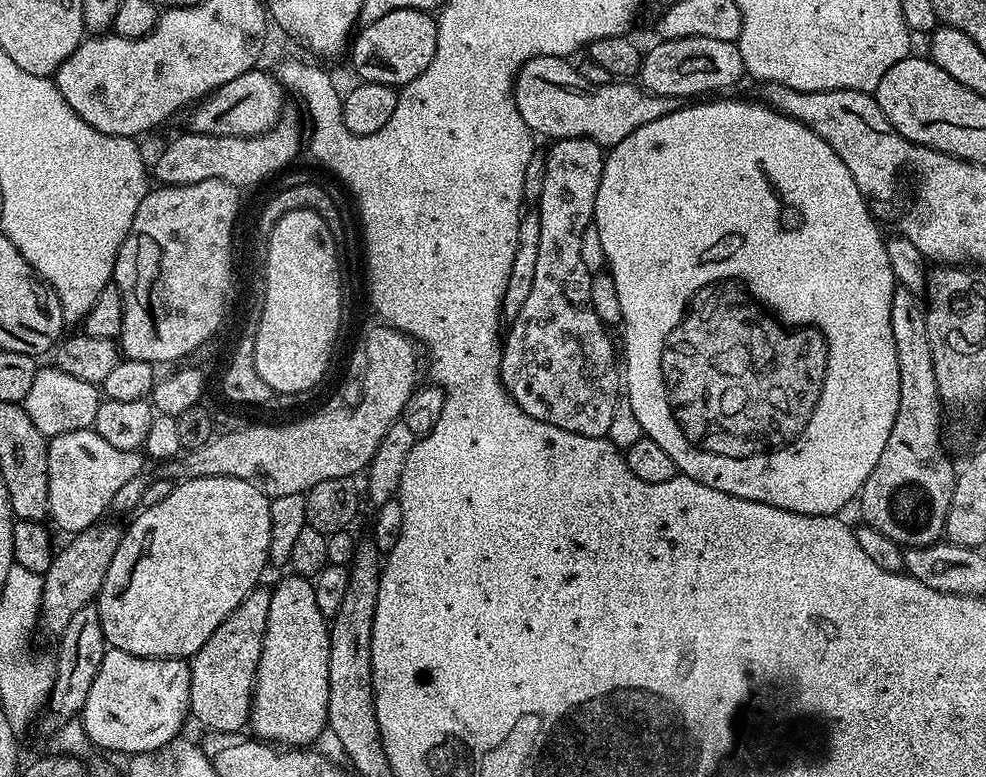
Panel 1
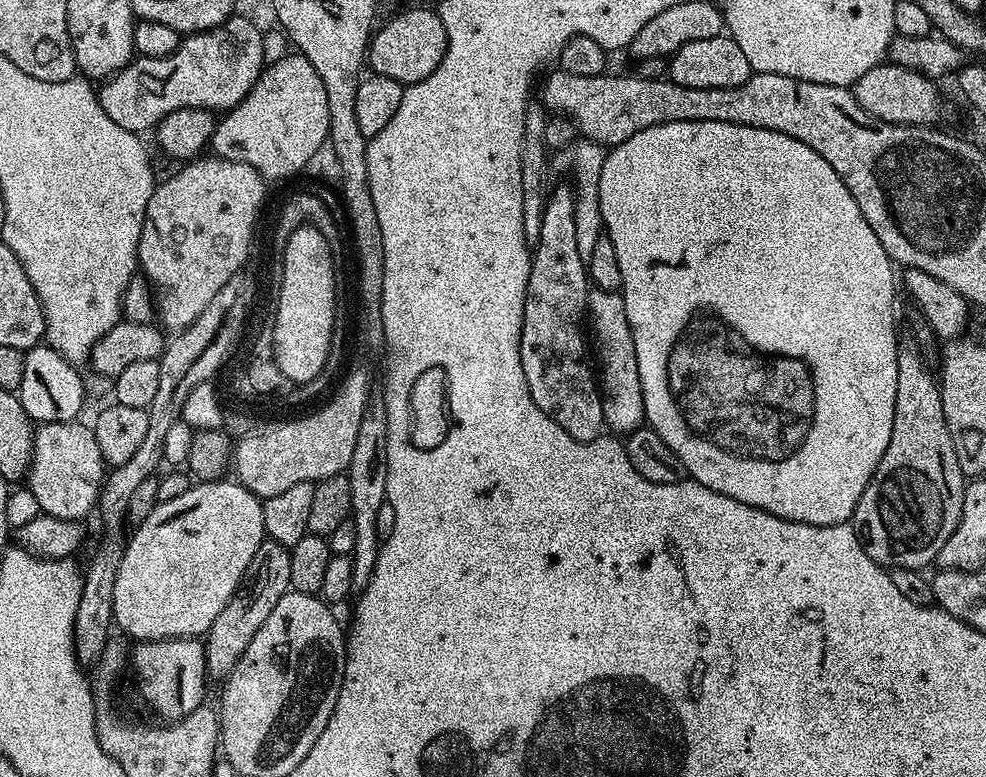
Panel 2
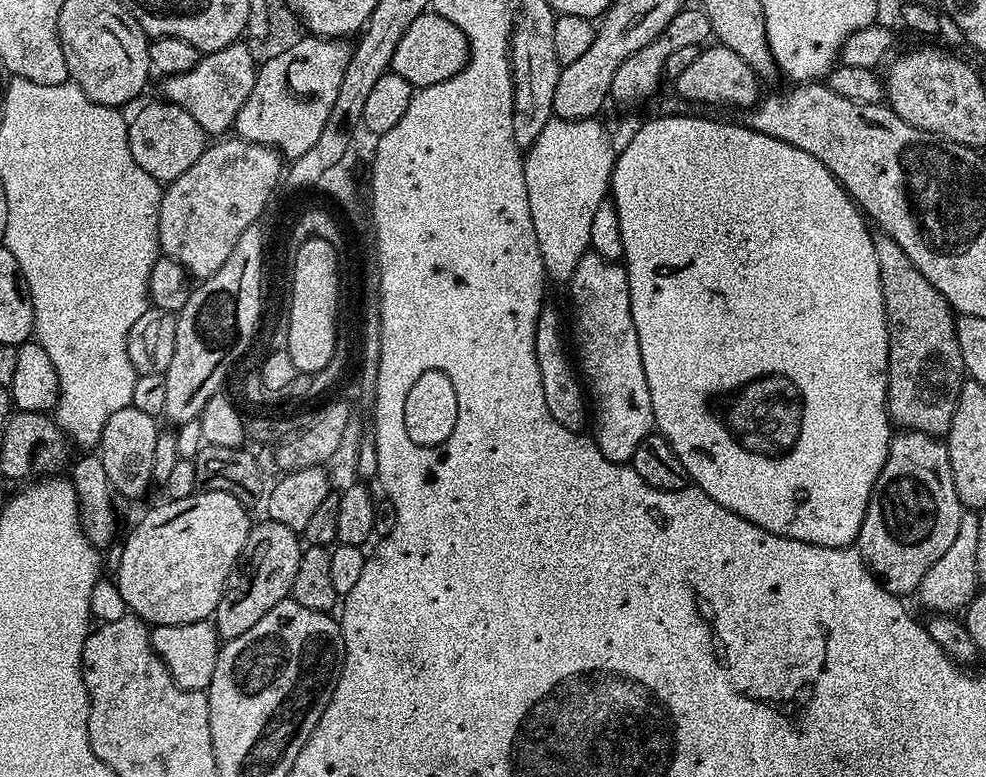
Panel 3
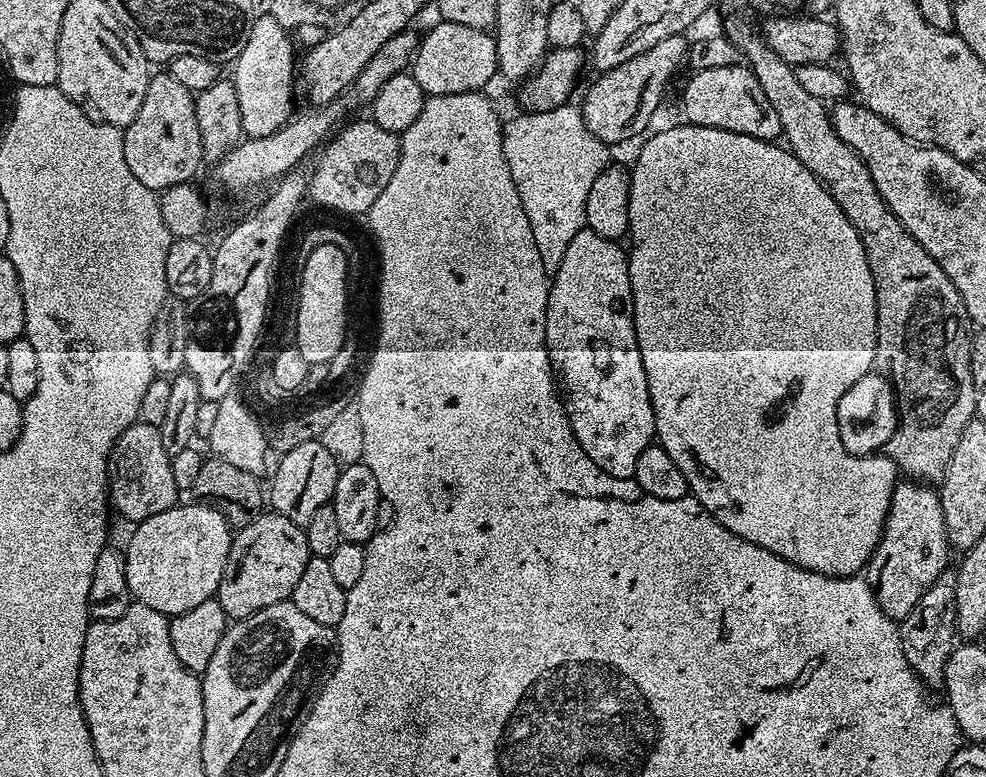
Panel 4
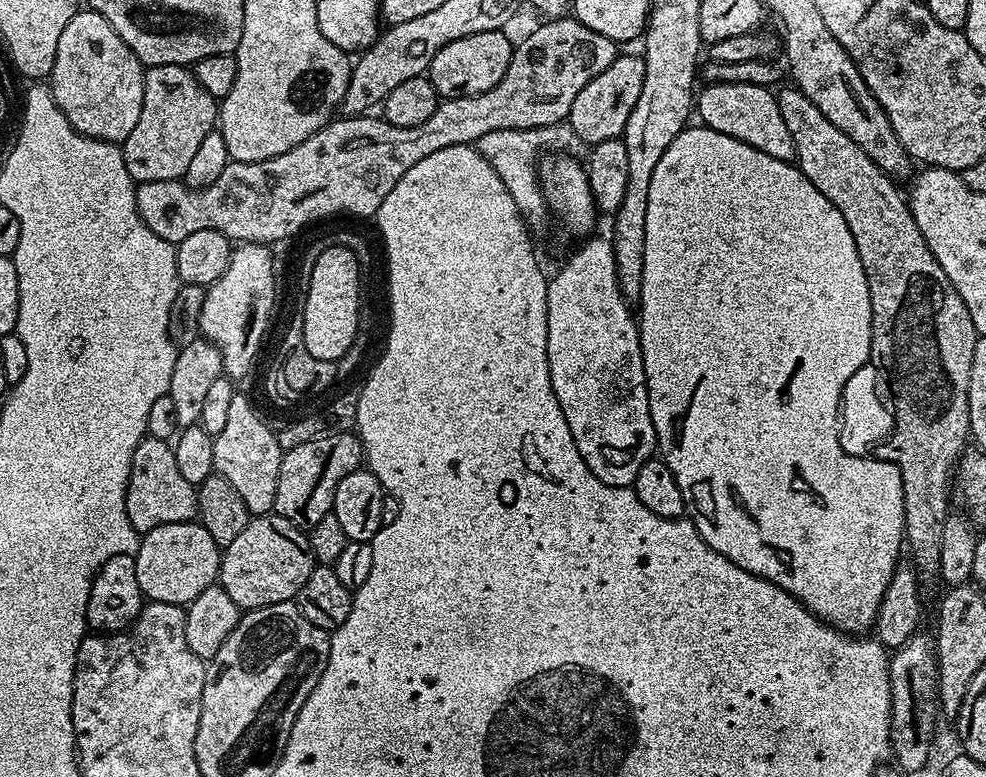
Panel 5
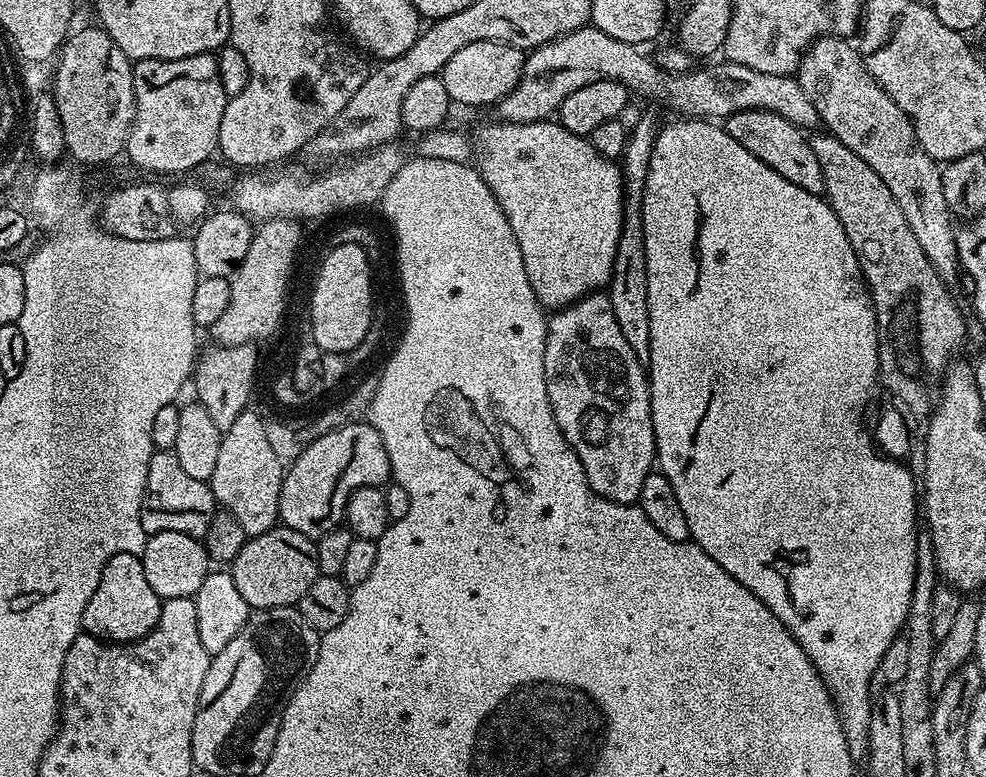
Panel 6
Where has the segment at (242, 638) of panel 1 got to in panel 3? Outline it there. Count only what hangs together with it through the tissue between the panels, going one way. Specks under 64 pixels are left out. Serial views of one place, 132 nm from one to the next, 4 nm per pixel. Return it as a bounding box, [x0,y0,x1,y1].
[214,518,302,641]

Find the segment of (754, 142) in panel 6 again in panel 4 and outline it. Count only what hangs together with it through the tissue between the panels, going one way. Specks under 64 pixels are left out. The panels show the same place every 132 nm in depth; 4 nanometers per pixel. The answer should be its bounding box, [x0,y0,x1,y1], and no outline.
[683,63,781,142]

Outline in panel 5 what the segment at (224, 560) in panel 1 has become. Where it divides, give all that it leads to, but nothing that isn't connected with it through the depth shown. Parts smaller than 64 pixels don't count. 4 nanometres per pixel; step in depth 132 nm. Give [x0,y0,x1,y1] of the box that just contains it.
[135,522,222,606]

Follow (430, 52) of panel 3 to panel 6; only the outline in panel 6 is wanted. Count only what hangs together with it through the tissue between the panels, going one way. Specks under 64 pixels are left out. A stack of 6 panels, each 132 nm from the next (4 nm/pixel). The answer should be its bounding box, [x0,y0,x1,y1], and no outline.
[442,40,525,108]

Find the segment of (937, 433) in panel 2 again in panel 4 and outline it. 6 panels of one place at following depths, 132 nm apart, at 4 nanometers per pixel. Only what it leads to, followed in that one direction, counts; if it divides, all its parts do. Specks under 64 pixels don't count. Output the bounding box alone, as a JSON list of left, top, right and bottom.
[866,479,949,622]

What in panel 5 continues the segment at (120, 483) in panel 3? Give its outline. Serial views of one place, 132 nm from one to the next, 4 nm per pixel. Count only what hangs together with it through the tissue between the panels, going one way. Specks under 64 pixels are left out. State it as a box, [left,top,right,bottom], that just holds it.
[126,435,200,534]

